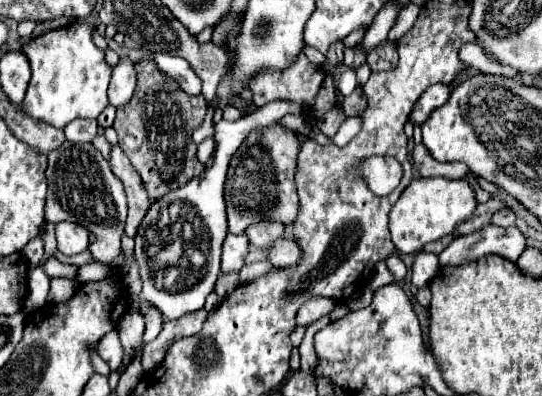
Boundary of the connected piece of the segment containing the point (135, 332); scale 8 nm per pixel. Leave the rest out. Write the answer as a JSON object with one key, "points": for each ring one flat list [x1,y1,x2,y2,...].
{"points":[[127,312,123,314,123,318,119,320,117,324,117,332,119,332,119,338,121,338,121,344,127,352,127,356,131,358,135,348,139,346,141,342,141,336,143,336,143,330,145,330,145,314,141,312]]}

